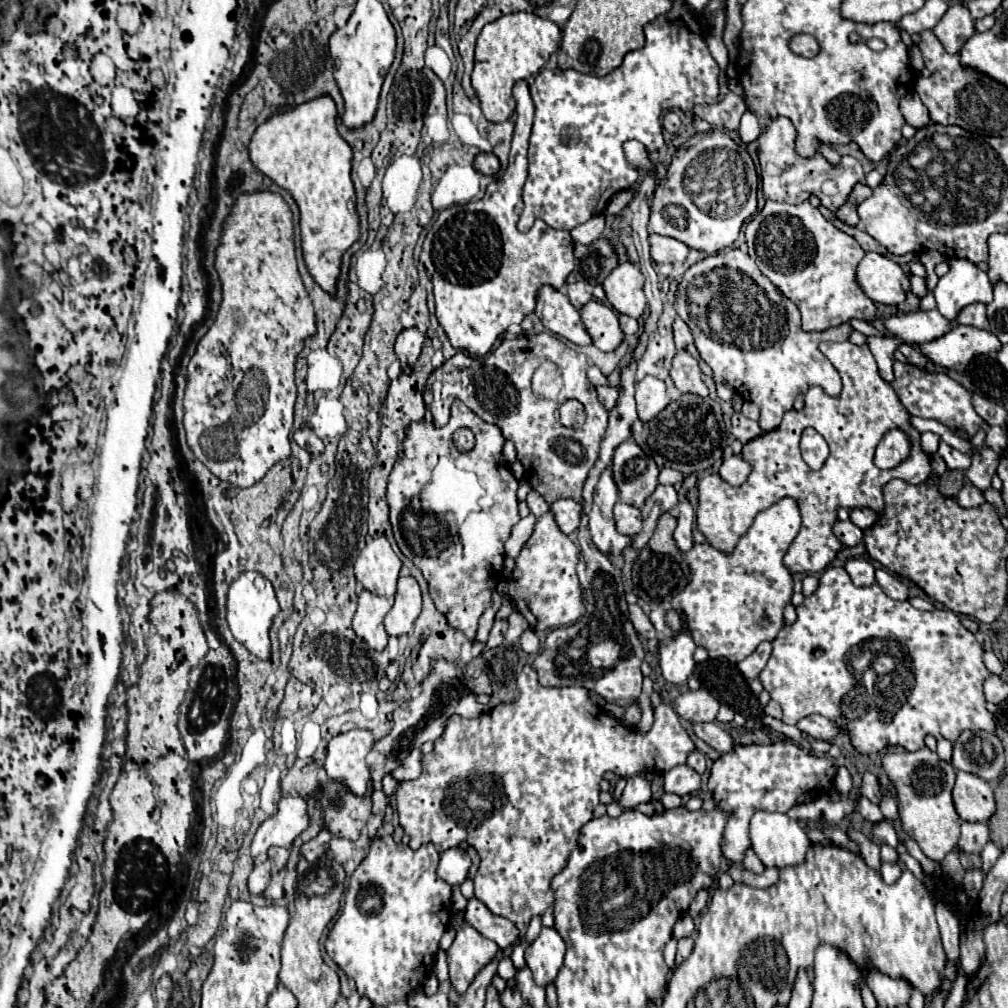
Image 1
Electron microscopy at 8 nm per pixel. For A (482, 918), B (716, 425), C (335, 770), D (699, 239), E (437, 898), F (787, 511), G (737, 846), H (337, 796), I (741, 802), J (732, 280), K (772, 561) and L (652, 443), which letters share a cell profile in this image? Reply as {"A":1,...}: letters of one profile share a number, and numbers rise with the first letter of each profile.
{"A":1,"B":2,"C":3,"D":4,"E":5,"F":6,"G":7,"H":8,"I":7,"J":9,"K":6,"L":2}

